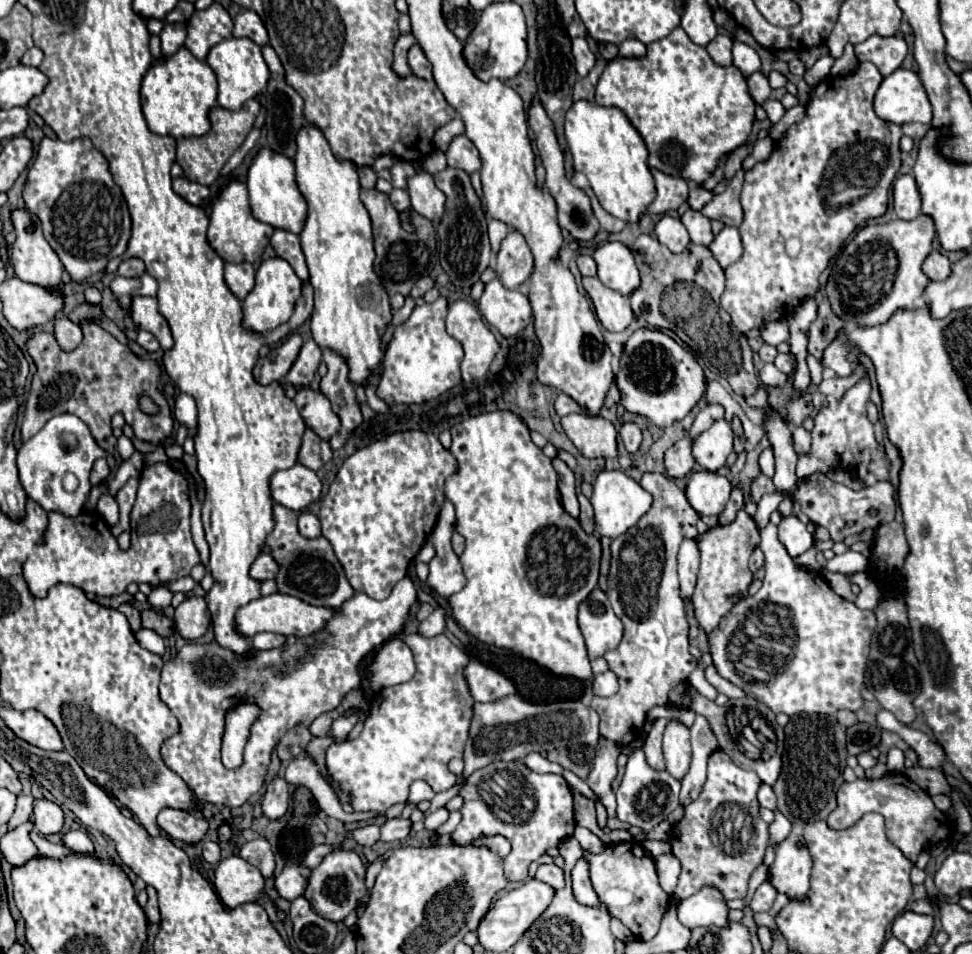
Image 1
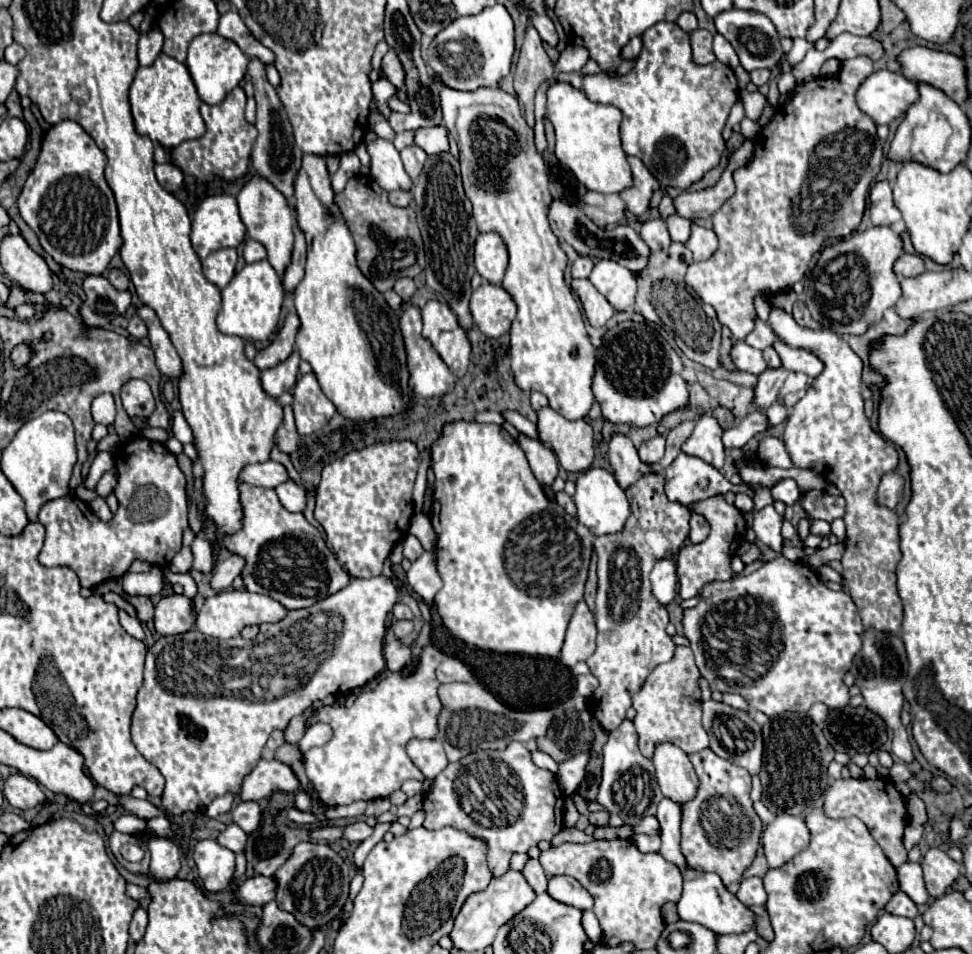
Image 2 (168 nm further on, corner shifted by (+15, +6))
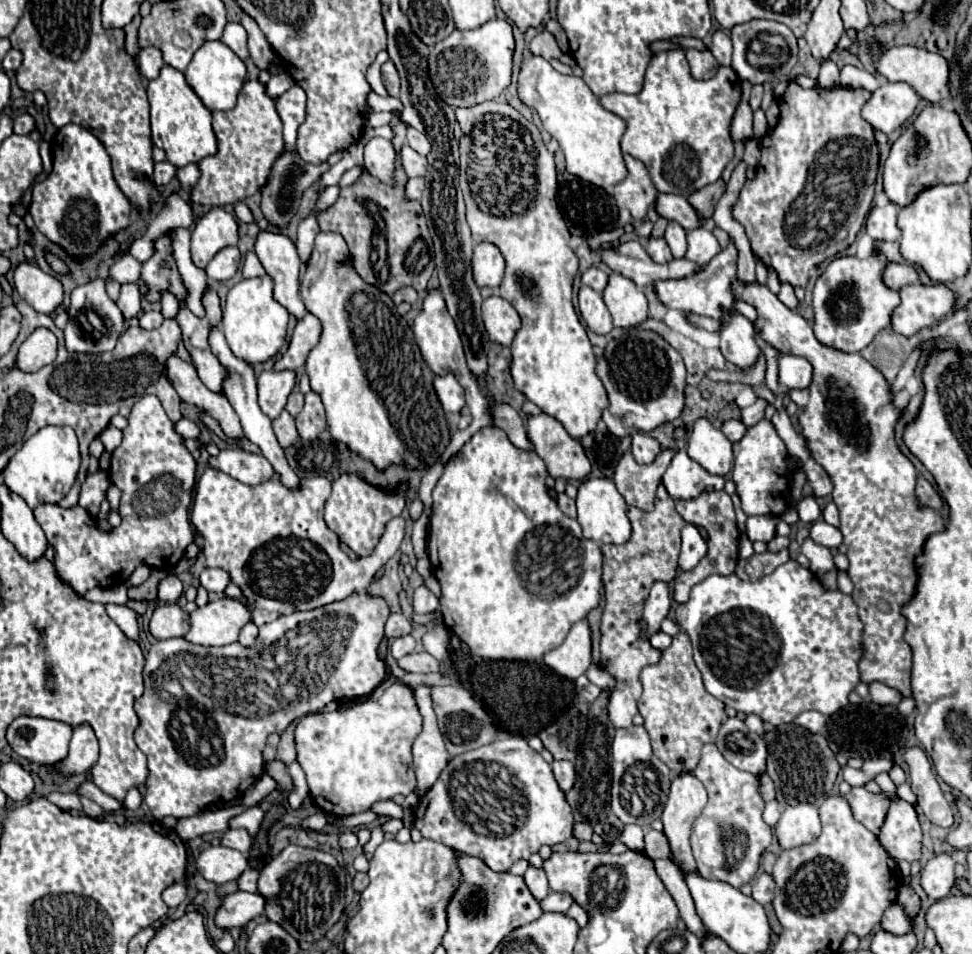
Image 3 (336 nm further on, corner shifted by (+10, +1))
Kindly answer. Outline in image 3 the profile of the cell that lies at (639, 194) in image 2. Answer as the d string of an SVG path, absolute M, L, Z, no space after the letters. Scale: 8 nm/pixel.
M625 155L625 163L629 175L619 185L615 185L615 201L617 207L627 207L635 221L643 221L647 217L649 205L657 199L659 191L653 187L651 175L641 161Z

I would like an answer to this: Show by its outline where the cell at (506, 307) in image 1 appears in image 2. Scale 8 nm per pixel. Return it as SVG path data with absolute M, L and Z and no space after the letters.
M482 282L482 286L474 290L470 310L476 326L488 338L504 336L516 316L516 304L508 298L508 292L490 282Z

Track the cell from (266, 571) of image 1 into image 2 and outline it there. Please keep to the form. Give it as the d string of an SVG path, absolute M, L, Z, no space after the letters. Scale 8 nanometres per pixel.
M228 556L228 558L220 560L216 564L216 568L212 570L210 586L214 590L228 590L232 586L232 580L236 576L240 576L242 566L244 566L244 558L240 558L240 556Z

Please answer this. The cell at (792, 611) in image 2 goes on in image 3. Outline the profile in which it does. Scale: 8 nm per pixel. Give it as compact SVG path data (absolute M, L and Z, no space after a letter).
M789 559L787 563L779 565L771 575L765 575L757 581L741 581L737 575L729 575L729 577L721 577L721 575L711 575L705 581L697 583L691 589L691 597L687 603L677 605L675 609L677 613L677 623L679 627L691 637L693 643L693 651L695 651L695 663L699 667L699 671L703 673L703 683L705 689L721 699L725 705L733 707L735 711L741 713L755 713L759 715L763 721L771 723L771 725L783 725L783 723L791 723L797 715L801 715L803 711L819 711L823 715L833 715L835 711L839 711L841 707L849 705L849 693L855 689L855 685L859 683L859 661L863 657L863 647L861 647L861 635L863 635L863 623L857 615L857 605L853 603L851 595L845 595L841 591L827 591L819 579L805 567L801 567L797 561Z

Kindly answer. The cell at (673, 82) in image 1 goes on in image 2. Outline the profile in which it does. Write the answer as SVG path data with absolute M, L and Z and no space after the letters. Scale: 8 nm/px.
M658 22L656 26L646 30L642 38L644 38L644 48L632 72L620 78L610 78L604 74L584 76L584 92L592 102L616 106L624 114L620 140L626 154L640 158L644 166L650 170L650 174L662 186L688 190L690 184L698 182L708 170L718 166L726 150L726 140L722 138L722 130L728 120L730 108L738 100L736 76L730 66L724 66L718 60L708 66L694 64L688 34L680 30L674 22Z

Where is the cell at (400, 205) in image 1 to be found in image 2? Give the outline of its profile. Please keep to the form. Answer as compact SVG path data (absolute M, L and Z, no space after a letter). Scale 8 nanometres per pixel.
M394 190L394 192L390 192L390 202L394 206L410 206L412 204L412 192L410 190Z

